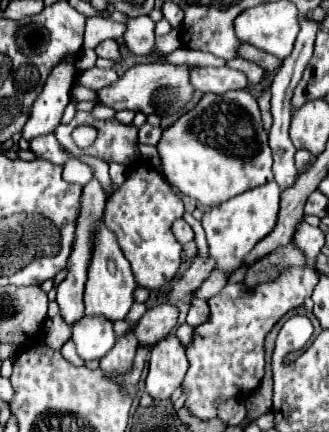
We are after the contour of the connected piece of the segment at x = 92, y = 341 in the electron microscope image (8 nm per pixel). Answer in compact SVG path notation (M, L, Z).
M84 315L72 327L72 341L76 343L78 355L84 361L102 359L114 345L114 329L106 317L88 317Z

